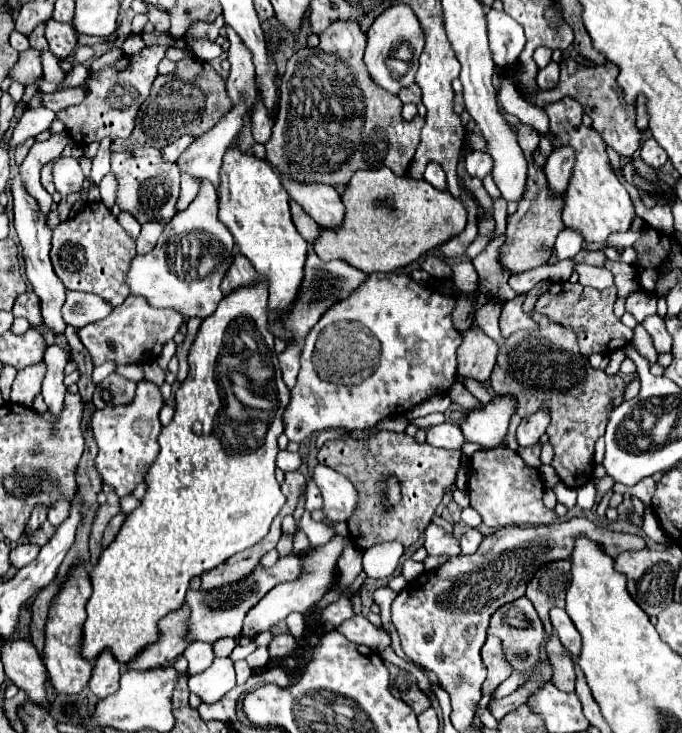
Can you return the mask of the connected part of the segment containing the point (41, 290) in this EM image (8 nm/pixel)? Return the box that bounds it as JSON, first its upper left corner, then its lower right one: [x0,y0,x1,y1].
[13,176,65,334]

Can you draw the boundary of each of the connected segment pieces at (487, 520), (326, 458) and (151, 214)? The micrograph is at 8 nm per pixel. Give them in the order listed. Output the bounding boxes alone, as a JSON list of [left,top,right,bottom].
[[469,448,559,528],[317,432,461,550],[111,148,179,224]]

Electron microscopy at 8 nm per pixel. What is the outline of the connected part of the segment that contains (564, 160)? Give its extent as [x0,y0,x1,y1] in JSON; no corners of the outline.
[543,148,573,196]

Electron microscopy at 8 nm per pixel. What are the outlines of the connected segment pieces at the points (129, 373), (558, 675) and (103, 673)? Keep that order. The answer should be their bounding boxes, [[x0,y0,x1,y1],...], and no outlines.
[[116,364,144,383],[545,632,575,692],[89,650,121,700]]

